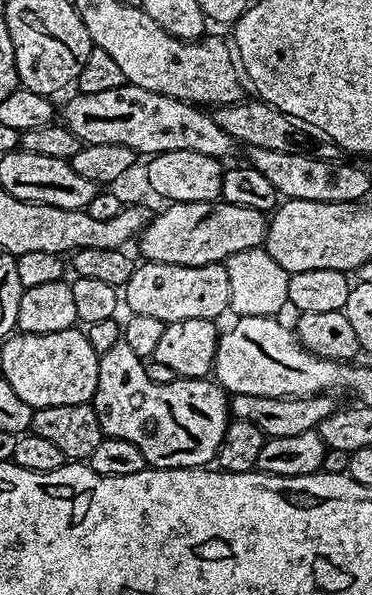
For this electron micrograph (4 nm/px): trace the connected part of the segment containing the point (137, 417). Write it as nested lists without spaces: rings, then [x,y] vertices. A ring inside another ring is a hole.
[[[123,342],[99,353],[99,358],[98,386],[90,403],[98,414],[98,422],[105,436],[126,438],[126,442],[134,442],[134,446],[142,450],[145,465],[154,468],[203,468],[215,461],[230,419],[229,393],[215,379],[177,378],[169,384],[150,382],[150,378],[146,378],[145,361]]]

